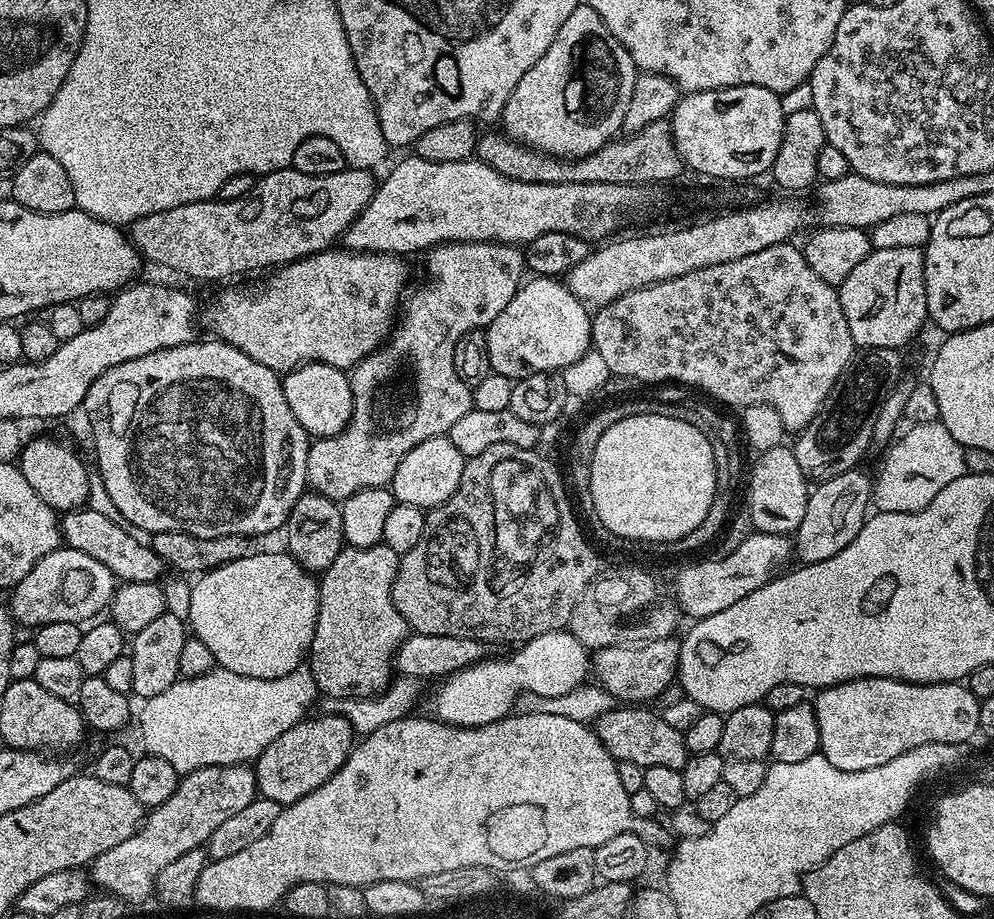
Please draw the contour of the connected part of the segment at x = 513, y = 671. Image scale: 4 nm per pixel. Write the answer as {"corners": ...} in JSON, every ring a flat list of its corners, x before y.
{"corners":[[565,630,562,632,551,632,542,634,538,638,528,640,525,644,515,649,513,656,505,660,491,660,485,658,472,665,470,668,463,668,453,676,443,677,435,685,432,697,428,700,427,711,435,719,441,720,443,724,453,724,459,728,473,728,474,726,486,726,490,722,498,722,506,715,509,715,516,707,516,701,525,692,533,692,538,695,554,696,569,694,570,690,583,685,590,676,590,652,589,649,578,642,572,633]]}

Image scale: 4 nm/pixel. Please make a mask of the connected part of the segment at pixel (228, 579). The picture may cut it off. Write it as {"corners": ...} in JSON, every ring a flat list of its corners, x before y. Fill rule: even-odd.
{"corners":[[253,551,247,556,231,560,228,564,223,564,217,568,211,568,209,572,203,573,199,577,200,581,192,584,192,593,190,594,190,614,186,617,187,627,190,629,191,635,195,639,206,642,206,647,210,650,210,654,214,654,217,665,226,670,230,670,234,674,242,674,246,678,282,678,286,674,290,674,295,668,301,667,305,663,308,655,308,649,312,646,314,638,314,626,318,622,318,602,320,601,320,585,317,577,289,556,287,551,280,552,256,552]]}

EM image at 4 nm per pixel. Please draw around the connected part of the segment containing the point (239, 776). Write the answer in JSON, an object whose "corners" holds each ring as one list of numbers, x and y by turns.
{"corners":[[247,763,206,766,202,770,183,773,174,794,170,794,162,806,145,815,135,834,92,859,91,883,101,884,104,887,101,889,120,896,125,902,151,897,158,874,162,874,174,858,182,858,186,850,207,845,210,834,214,834,221,822,226,822,226,818,238,814,238,810,257,799,256,774]]}

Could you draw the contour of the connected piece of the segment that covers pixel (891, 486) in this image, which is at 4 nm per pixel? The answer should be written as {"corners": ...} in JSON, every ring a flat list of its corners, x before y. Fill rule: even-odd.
{"corners":[[939,420,911,425,904,437,901,435,887,449,888,457,880,468,880,477,874,480,874,508,876,512,917,512,941,490,946,490,950,482,966,474,964,467,964,447,956,441,954,434,946,430],[901,439,901,440,900,440],[900,440,900,441,899,441]]}

